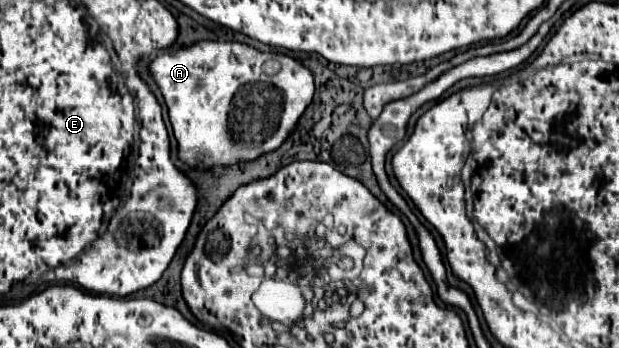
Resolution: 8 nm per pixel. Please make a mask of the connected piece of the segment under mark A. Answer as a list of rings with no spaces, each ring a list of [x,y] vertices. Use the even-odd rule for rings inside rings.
[[[201,40],[175,52],[165,50],[149,62],[149,72],[157,88],[161,90],[169,110],[169,122],[177,138],[177,158],[193,170],[213,170],[215,166],[229,168],[235,164],[253,162],[263,154],[275,152],[295,130],[301,114],[311,104],[315,92],[311,70],[297,60],[281,54],[259,52],[239,42]],[[271,58],[281,62],[281,70],[273,76],[267,76],[261,66],[265,60]]]

